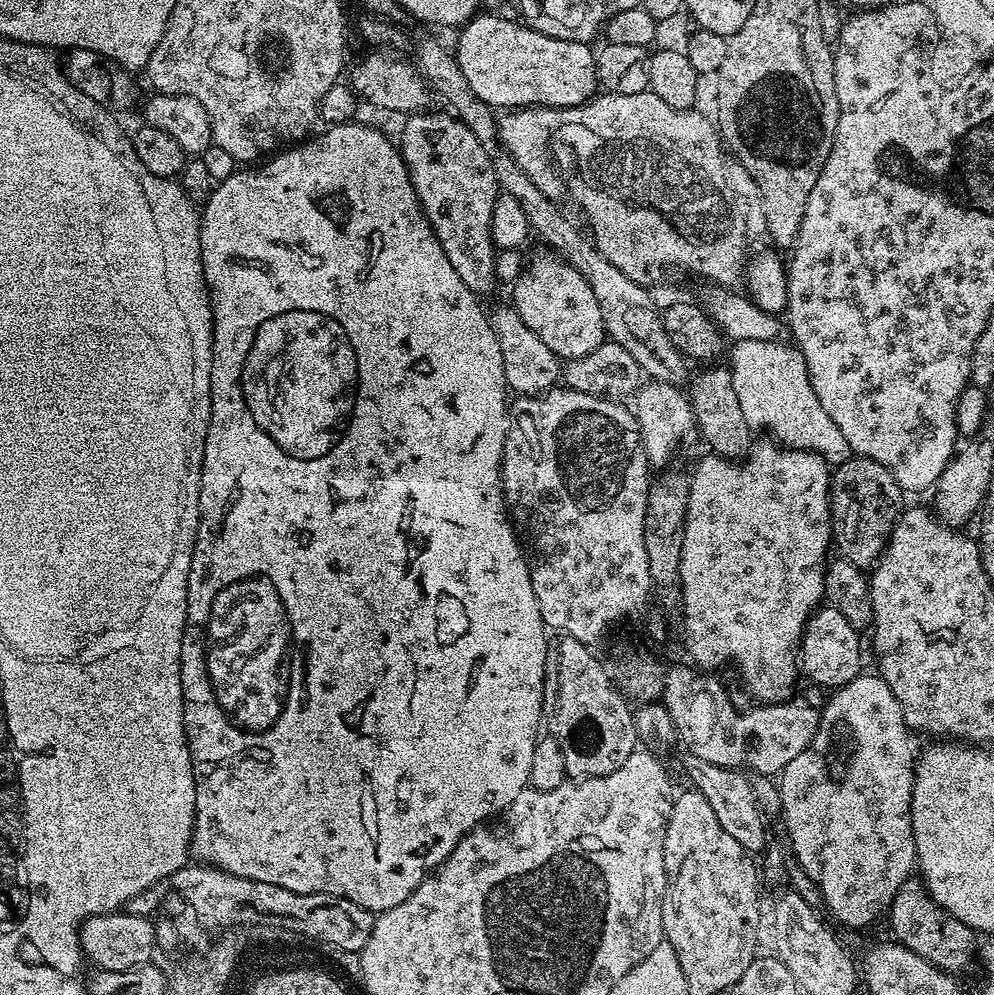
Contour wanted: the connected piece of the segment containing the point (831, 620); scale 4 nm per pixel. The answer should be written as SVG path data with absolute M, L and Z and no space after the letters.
M835 606L817 607L808 625L804 627L804 637L800 640L798 664L816 684L827 690L843 688L851 680L861 675L860 668L860 636L861 633L850 622L846 622L846 614L842 614Z

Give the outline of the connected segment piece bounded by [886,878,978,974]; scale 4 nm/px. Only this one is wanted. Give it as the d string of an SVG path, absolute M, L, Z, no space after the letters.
M909 878L894 894L892 905L888 907L886 919L892 923L891 934L899 943L920 955L928 963L949 974L964 972L978 956L978 936L970 926L958 922L928 893L923 879Z

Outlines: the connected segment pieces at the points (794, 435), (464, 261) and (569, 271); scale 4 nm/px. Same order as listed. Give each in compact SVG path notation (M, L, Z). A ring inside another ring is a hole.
M744 339L735 341L730 348L728 359L731 361L732 381L734 394L738 397L738 404L742 409L743 418L754 430L766 428L781 445L791 448L800 448L804 451L819 453L826 460L834 464L847 461L852 456L852 451L846 438L842 435L830 418L826 410L810 385L809 370L802 358L799 349L793 345L786 346L780 340Z
M421 110L409 115L400 132L398 147L400 156L404 159L406 170L410 174L410 182L416 191L416 197L420 200L420 206L424 209L424 217L430 222L446 258L458 270L458 278L466 282L471 292L483 294L496 276L496 255L498 249L492 242L492 215L498 195L498 185L492 160L486 154L482 142L474 138L474 134L455 115L444 112L428 112Z
M544 250L529 262L528 273L518 277L512 288L510 304L561 361L581 360L606 342L602 310L598 310L598 298L594 298L590 282L574 265L551 251Z

